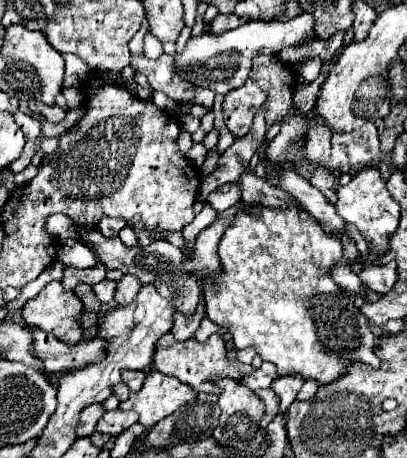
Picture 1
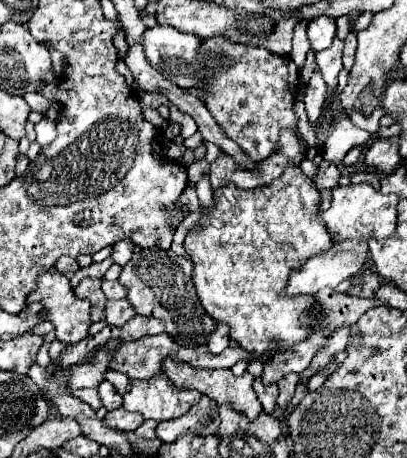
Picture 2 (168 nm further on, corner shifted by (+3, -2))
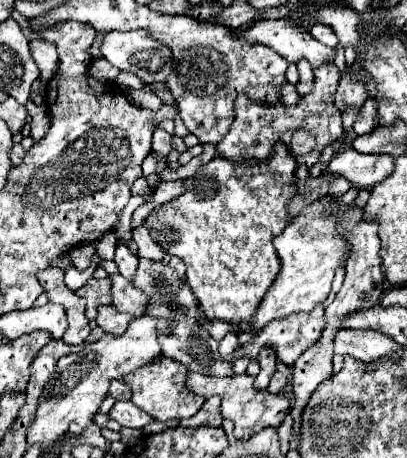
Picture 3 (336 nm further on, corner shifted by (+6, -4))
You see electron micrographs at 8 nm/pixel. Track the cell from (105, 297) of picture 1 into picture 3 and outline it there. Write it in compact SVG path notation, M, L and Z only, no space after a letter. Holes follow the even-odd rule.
M120 274L110 276L112 278L112 298L114 298L114 306L120 312L128 312L132 316L144 316L146 308L150 304L150 298L146 294L142 294L140 288L136 288L132 282L128 282L126 278L120 278Z

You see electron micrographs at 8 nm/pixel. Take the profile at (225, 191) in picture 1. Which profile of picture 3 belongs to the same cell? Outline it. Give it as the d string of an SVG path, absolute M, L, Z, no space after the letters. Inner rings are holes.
M322 64L320 68L314 68L314 90L308 96L302 96L298 104L286 106L282 102L276 104L264 104L264 102L250 102L248 94L238 94L234 102L234 122L230 126L230 132L222 138L222 142L216 148L216 156L224 156L228 160L242 160L242 158L268 158L272 152L272 146L276 142L290 144L294 130L308 130L314 140L314 154L296 154L296 162L304 166L314 166L318 162L318 152L322 152L328 144L336 142L342 136L342 118L334 106L334 94L340 80L340 70L334 64Z

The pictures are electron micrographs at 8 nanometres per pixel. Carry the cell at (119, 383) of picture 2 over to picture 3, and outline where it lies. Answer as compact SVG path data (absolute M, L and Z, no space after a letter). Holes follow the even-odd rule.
M114 380L114 382L110 384L108 394L110 394L114 400L130 400L130 398L132 398L130 388L128 388L122 380Z

